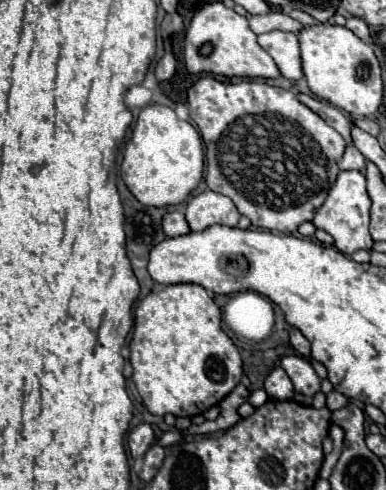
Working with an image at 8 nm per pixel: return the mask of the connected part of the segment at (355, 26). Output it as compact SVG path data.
M350 17L350 19L346 21L346 27L348 27L354 35L358 35L362 41L366 41L366 39L370 37L370 29L368 29L366 21L360 19L360 17Z

